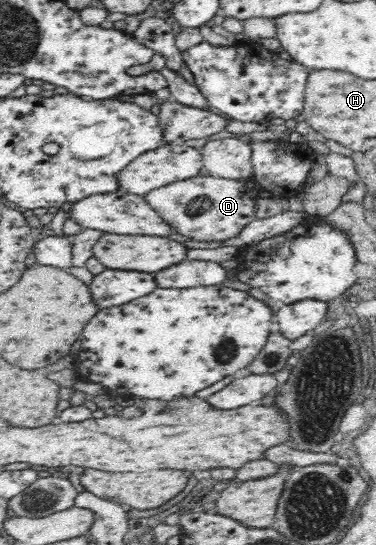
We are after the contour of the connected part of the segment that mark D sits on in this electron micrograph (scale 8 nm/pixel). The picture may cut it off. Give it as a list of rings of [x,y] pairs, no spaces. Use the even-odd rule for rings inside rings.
[[[198,175],[152,190],[144,198],[174,233],[194,242],[232,240],[257,219],[258,197],[252,197],[242,180]]]

